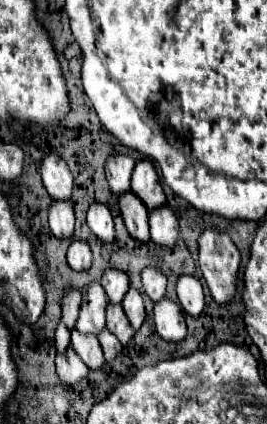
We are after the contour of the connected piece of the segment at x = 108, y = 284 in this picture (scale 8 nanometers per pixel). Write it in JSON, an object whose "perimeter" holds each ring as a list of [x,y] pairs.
{"perimeter":[[[107,269],[101,277],[101,285],[107,293],[107,299],[115,305],[119,305],[129,289],[129,279],[123,271],[117,271],[117,269]]]}

